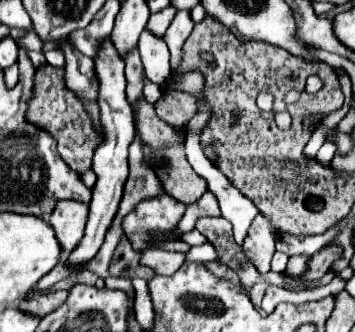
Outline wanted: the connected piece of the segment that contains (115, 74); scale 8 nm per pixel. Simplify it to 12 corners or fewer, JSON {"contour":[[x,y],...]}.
{"contour":[[94,57],[104,141],[94,153],[86,233],[70,265],[98,253],[118,213],[136,135],[124,59]]}

